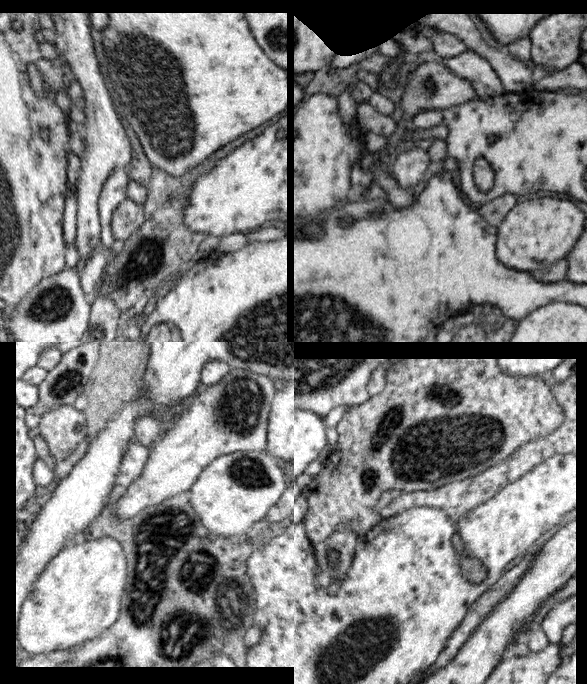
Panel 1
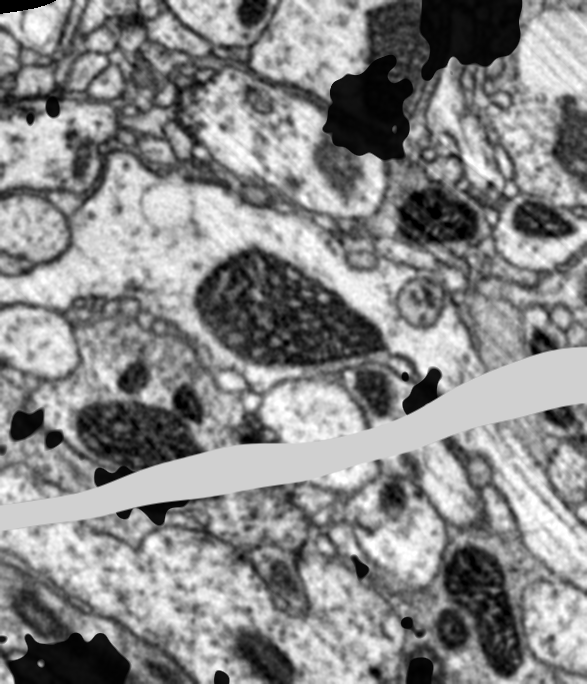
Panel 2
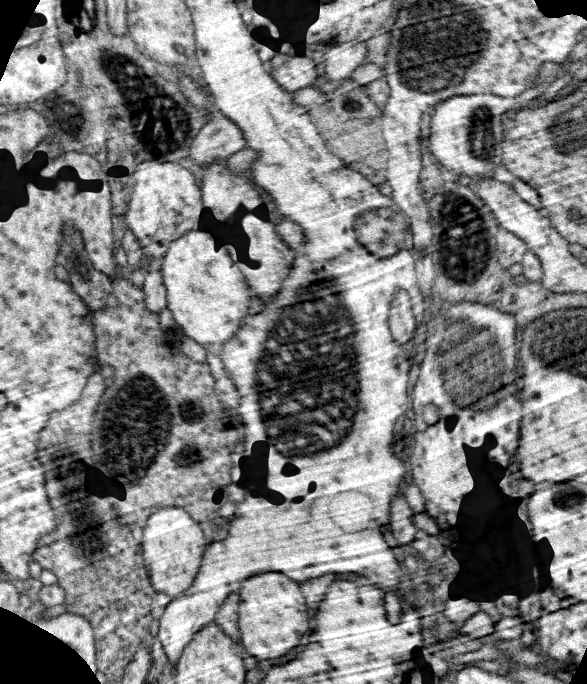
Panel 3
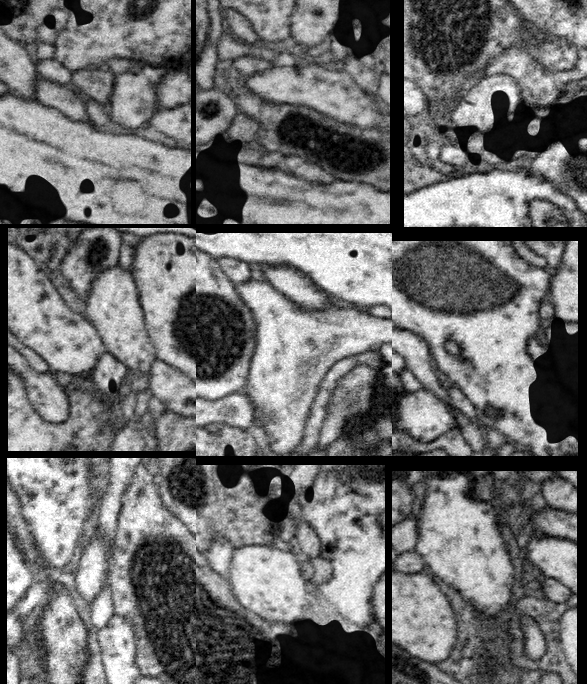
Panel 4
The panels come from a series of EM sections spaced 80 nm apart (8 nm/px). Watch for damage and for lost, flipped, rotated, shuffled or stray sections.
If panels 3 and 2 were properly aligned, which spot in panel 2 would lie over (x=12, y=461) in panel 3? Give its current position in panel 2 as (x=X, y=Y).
(x=67, y=555)

